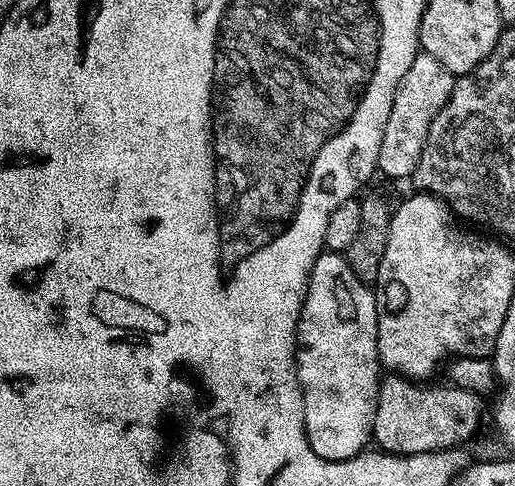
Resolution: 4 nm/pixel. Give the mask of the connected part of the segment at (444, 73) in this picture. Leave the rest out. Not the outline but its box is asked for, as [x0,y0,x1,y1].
[377,51,457,180]

